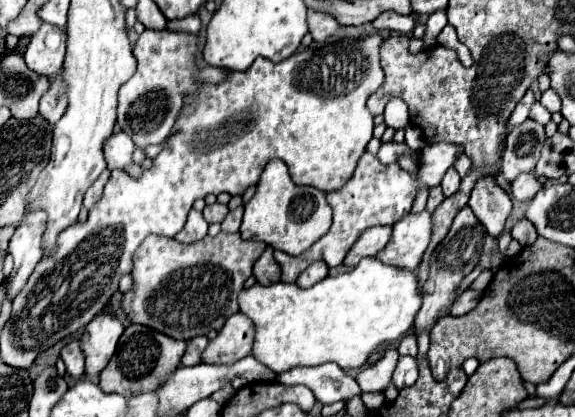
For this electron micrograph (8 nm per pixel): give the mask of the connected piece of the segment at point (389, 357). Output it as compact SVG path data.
M388 349L378 363L360 371L358 377L356 377L356 383L360 385L362 393L384 391L390 385L390 377L392 377L392 371L394 371L396 363L398 363L398 351Z

